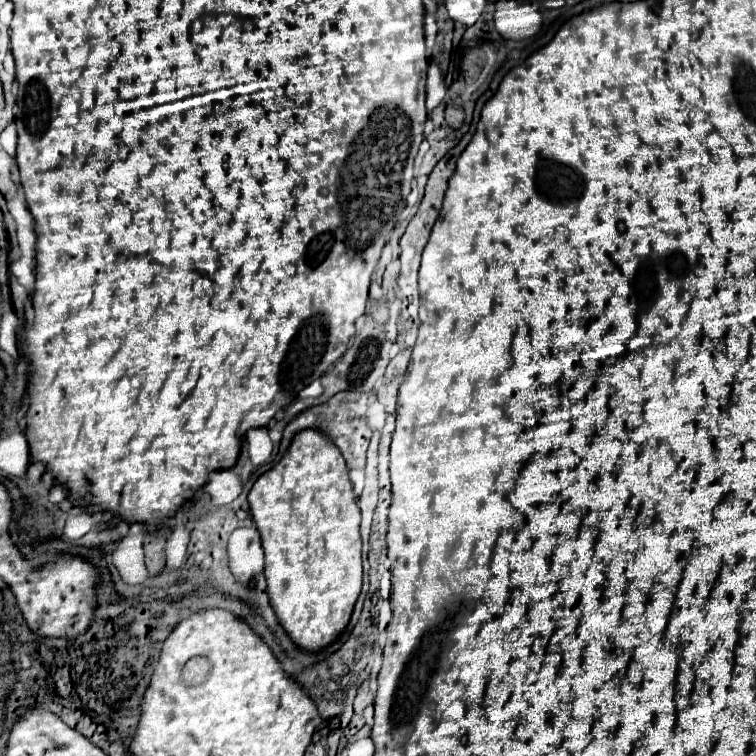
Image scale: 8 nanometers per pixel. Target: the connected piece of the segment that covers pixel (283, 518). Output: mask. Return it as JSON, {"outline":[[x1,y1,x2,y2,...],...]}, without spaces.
{"outline":[[300,430,292,438,286,456,254,482,248,502,266,554,264,576,268,582,270,604,290,638,300,648,318,652,334,642,346,628,362,588,360,502,354,496,346,460,322,430]]}

